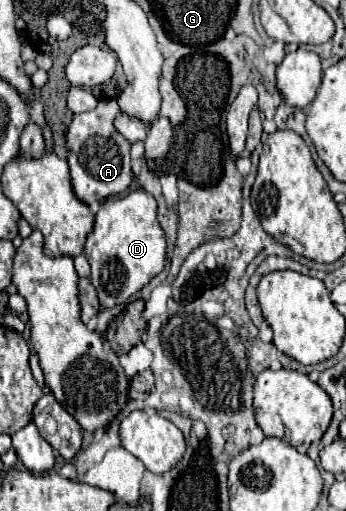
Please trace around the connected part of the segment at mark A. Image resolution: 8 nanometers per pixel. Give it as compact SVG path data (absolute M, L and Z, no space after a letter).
M100 100L90 112L74 116L68 126L68 164L72 176L72 188L80 202L90 206L92 202L102 202L110 196L122 194L132 182L130 168L130 142L120 136L114 128L114 118L120 114L116 100Z

